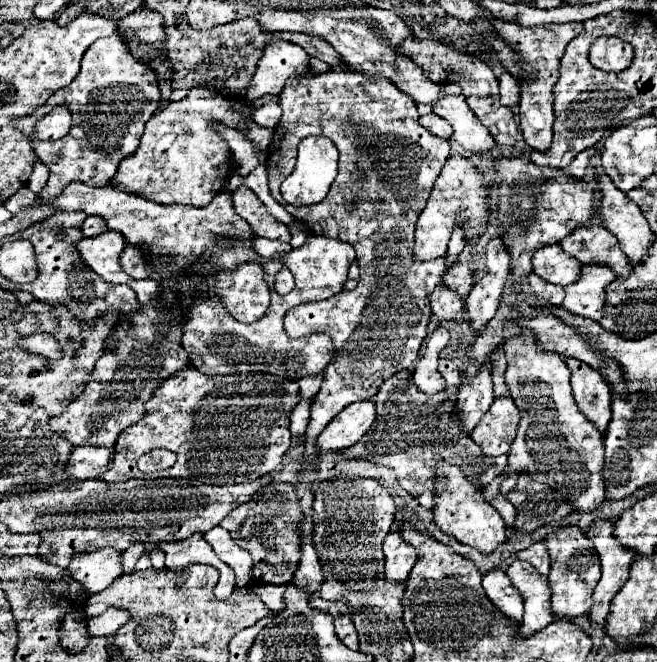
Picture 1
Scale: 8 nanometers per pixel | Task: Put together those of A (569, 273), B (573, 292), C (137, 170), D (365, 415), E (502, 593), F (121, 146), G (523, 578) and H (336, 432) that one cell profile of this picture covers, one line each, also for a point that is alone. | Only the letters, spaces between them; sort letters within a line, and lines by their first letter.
A
B
C
D H
E
F
G

